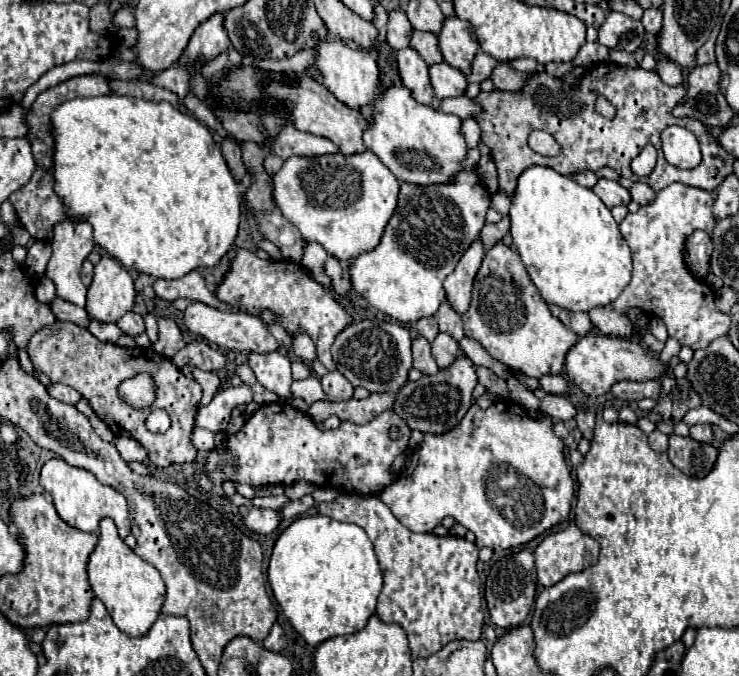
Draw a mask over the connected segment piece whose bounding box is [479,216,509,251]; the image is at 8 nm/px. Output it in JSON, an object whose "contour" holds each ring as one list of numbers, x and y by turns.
{"contour":[[503,216,497,224,487,224,482,228,479,238,485,242,485,250,489,250,493,244,497,244,505,234,509,232,509,218]]}

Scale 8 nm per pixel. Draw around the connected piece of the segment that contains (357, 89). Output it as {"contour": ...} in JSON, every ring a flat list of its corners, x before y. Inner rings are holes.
{"contour":[[323,40,317,46,317,62,307,68,307,76,317,80,319,84,327,86,335,98,349,108,361,110,363,106,371,106,377,100,377,88,379,88,379,66,371,52,363,50,351,50,343,46,343,42,337,40]]}

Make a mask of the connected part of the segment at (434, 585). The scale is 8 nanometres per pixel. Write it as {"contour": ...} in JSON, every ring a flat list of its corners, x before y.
{"contour":[[341,494,333,502,321,502,319,514,339,522,353,522,369,534,383,572,383,590,377,600,377,616,385,624,399,624,407,632,411,658,439,652,451,640,479,640,483,612,479,574,475,570,477,546,465,538,415,534,405,528,377,496]]}

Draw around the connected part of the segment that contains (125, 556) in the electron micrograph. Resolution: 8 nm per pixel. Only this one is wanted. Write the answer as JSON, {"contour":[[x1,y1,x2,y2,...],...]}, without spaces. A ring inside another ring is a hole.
{"contour":[[111,518,101,520,101,534,95,550,89,556,89,582,95,596,105,604,107,612,111,614,115,626,133,636,145,636,151,626,155,624,163,600,165,600,165,582,161,574,145,560,141,560,117,534,115,522]]}

